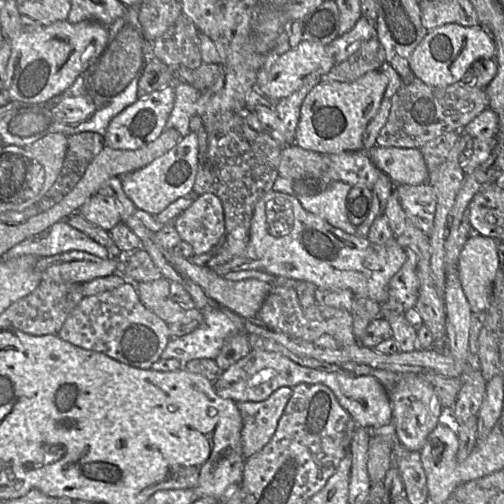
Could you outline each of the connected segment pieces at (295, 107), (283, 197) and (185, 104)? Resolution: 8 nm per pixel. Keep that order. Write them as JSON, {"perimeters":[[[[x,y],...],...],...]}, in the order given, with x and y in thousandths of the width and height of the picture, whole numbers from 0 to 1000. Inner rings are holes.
{"perimeters":[[[[617,155],[587,183],[552,200],[546,222],[558,238],[556,262],[573,282],[589,254],[597,208],[609,187],[631,167],[635,155]],[[617,167],[617,169],[615,169]]],[[[538,379],[526,385],[506,407],[496,448],[496,470],[488,496],[452,522],[423,528],[438,548],[476,536],[514,536],[540,546],[615,560],[635,575],[667,577],[688,573],[706,589],[730,591],[760,605],[772,589],[776,552],[806,520],[808,506],[788,480],[744,486],[726,470],[692,466],[661,450],[639,433],[607,419],[585,391],[558,381]]],[[[351,155],[345,179],[345,210],[331,238],[329,256],[347,256],[365,272],[379,262],[377,234],[389,224],[387,204],[395,196],[399,183],[375,165]]]]}

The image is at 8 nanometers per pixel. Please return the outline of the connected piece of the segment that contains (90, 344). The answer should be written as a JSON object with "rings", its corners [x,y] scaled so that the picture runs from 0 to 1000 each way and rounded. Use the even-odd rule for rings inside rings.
{"rings":[[[252,562],[167,589],[137,623],[115,667],[149,687],[206,700],[256,726],[294,732],[319,712],[339,673],[333,651],[333,641],[284,605],[270,569]]]}

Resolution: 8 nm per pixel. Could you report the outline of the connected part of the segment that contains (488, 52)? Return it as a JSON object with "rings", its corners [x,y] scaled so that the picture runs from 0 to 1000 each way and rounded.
{"rings":[[[883,48],[849,60],[812,113],[812,129],[829,159],[855,171],[887,173],[917,161],[940,123],[980,115],[982,105],[982,79],[962,56]]]}

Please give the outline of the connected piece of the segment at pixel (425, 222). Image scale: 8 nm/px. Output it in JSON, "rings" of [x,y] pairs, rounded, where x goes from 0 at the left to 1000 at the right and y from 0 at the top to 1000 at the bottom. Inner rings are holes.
{"rings":[[[847,361],[829,367],[786,367],[782,363],[778,367],[823,448],[845,466],[853,466],[861,450],[867,413],[867,389],[859,369]]]}

